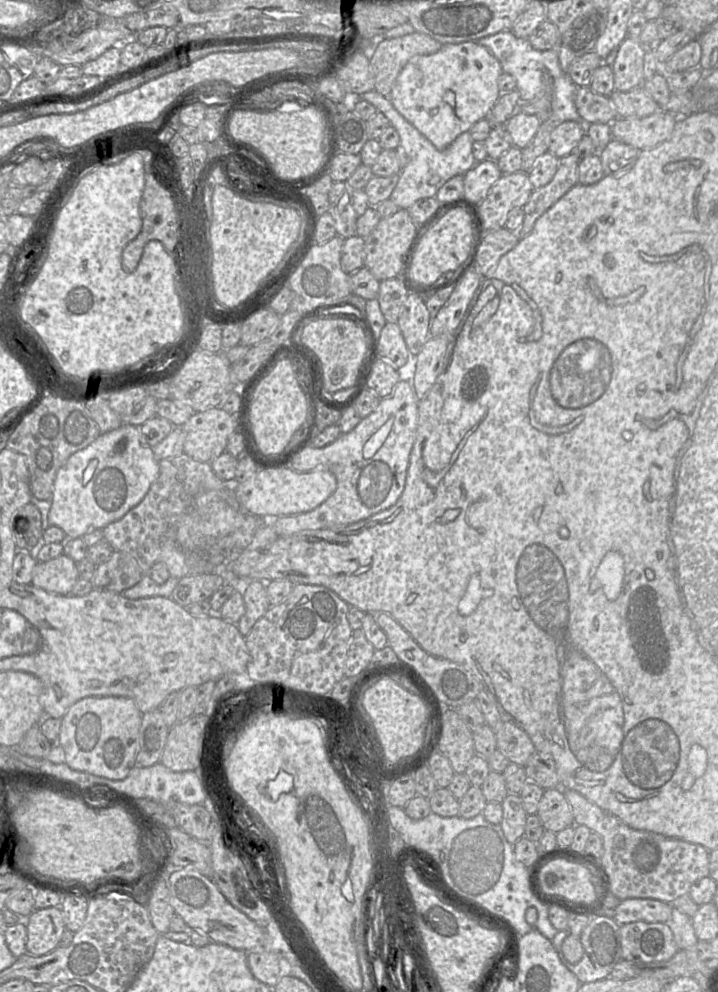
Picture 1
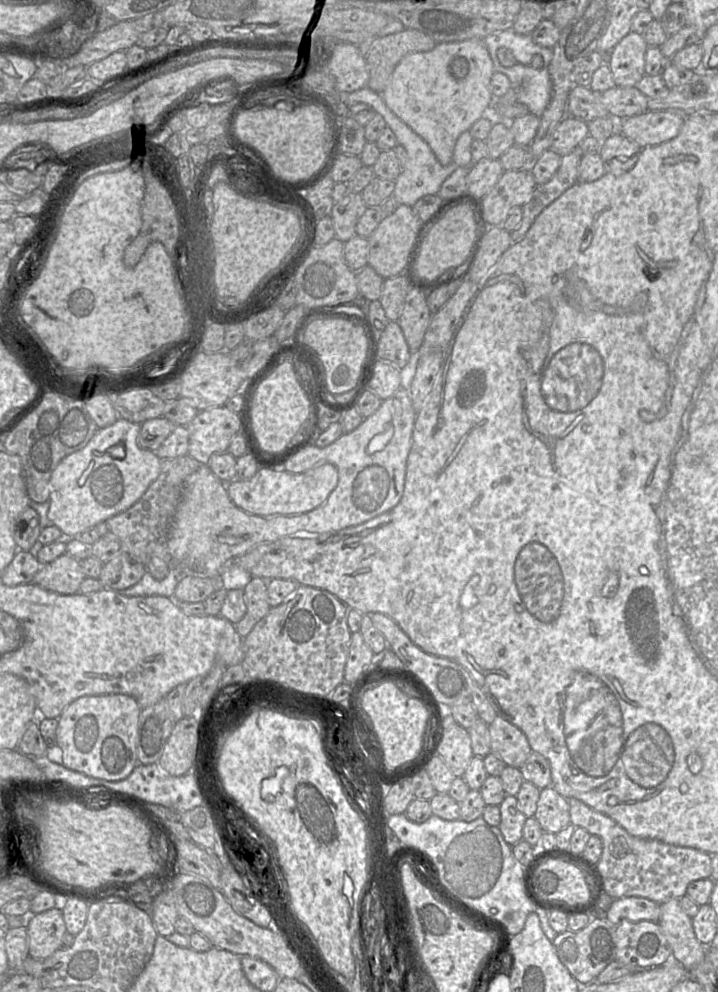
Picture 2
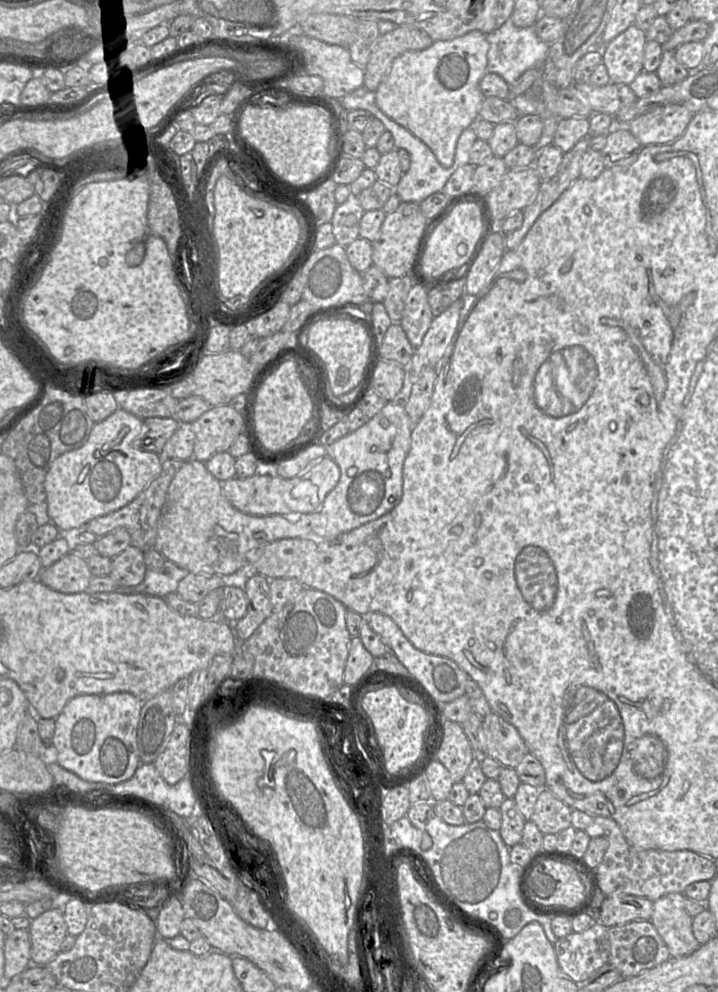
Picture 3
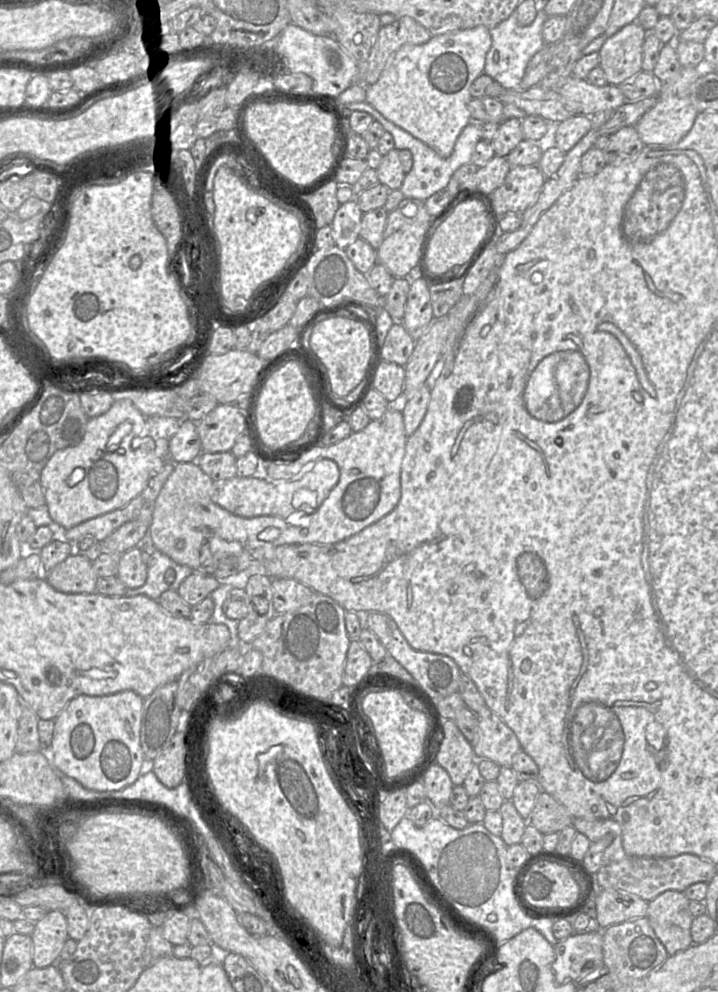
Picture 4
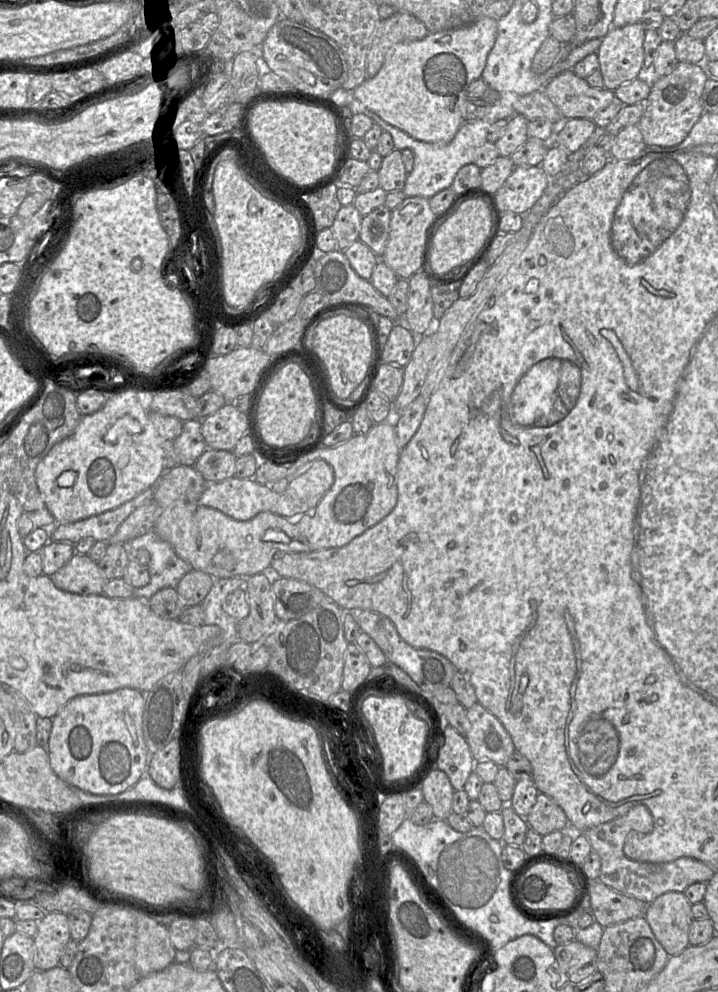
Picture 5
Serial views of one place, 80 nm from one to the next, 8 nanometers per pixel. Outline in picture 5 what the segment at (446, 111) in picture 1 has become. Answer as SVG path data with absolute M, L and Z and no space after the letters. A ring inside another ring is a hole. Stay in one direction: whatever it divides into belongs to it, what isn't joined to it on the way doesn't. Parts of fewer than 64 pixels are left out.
M482 18L467 26L429 33L421 40L399 42L389 49L378 73L355 88L353 96L386 123L412 138L427 143L447 144L464 123L462 104L467 99L466 89L473 81L481 78L496 37L497 20Z

